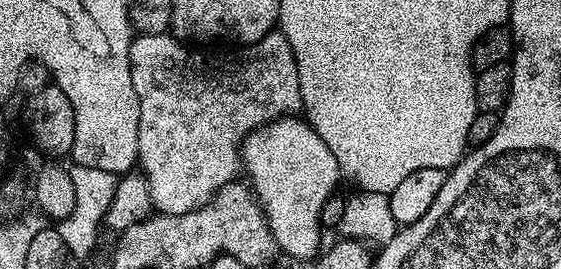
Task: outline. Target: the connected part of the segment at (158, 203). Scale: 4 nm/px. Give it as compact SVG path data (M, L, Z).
M272 29L259 43L247 46L239 55L209 55L206 51L198 51L193 55L185 51L183 44L175 39L173 34L140 35L135 34L130 46L130 68L132 69L132 89L136 89L136 97L140 101L140 129L138 130L138 162L140 174L148 185L150 201L155 212L164 215L179 215L194 211L197 207L204 207L211 197L221 187L235 182L239 178L242 167L242 143L251 131L282 116L290 117L302 111L302 98L300 97L300 81L296 73L296 61L292 53L292 45L288 45L288 37L284 37L281 30Z

